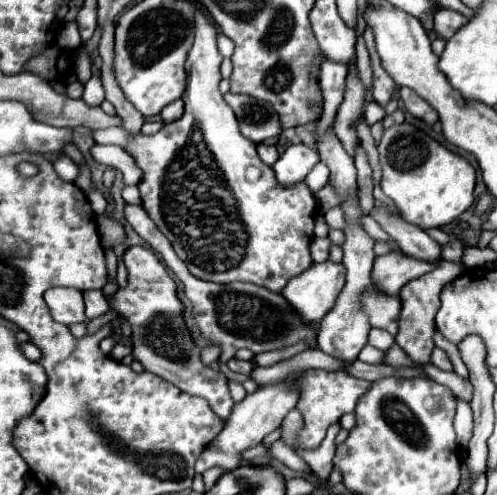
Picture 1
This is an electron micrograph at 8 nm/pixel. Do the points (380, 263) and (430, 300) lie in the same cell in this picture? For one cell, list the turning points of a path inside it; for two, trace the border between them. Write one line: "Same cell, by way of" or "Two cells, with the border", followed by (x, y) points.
Two cells, with the border (399, 294), (406, 283), (437, 269), (439, 262)

